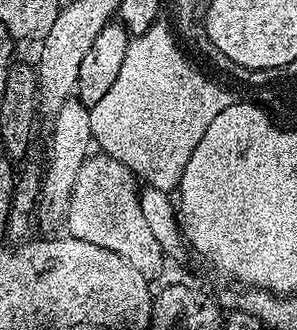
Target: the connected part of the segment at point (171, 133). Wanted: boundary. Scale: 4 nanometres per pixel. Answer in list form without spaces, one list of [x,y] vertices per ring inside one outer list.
[[[163,22],[149,26],[144,35],[131,41],[124,68],[118,70],[118,78],[114,78],[114,86],[106,90],[102,100],[90,108],[90,130],[95,147],[101,153],[116,159],[126,166],[134,177],[139,178],[150,188],[157,188],[169,194],[180,187],[180,179],[186,170],[186,162],[194,154],[194,146],[202,142],[202,134],[206,134],[206,126],[226,110],[234,102],[234,96],[223,92],[212,80],[207,80],[198,69],[180,53],[172,32]]]

